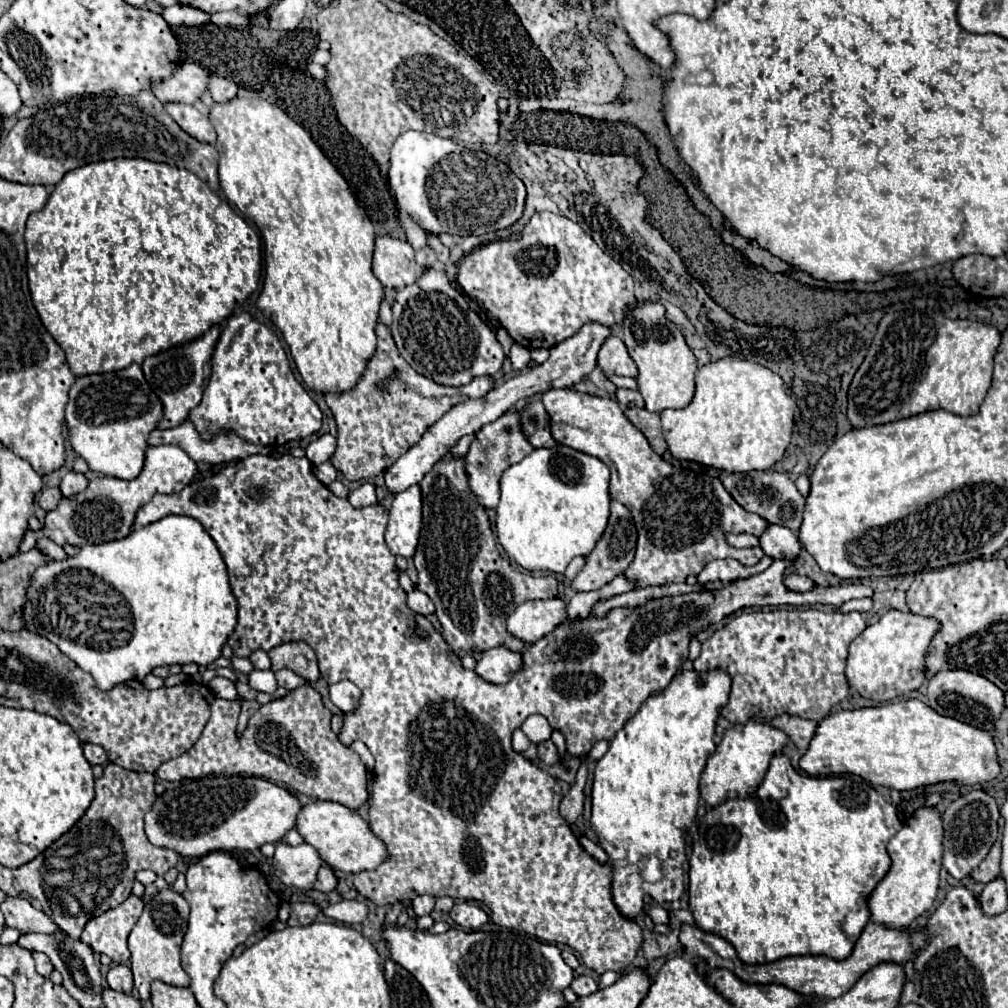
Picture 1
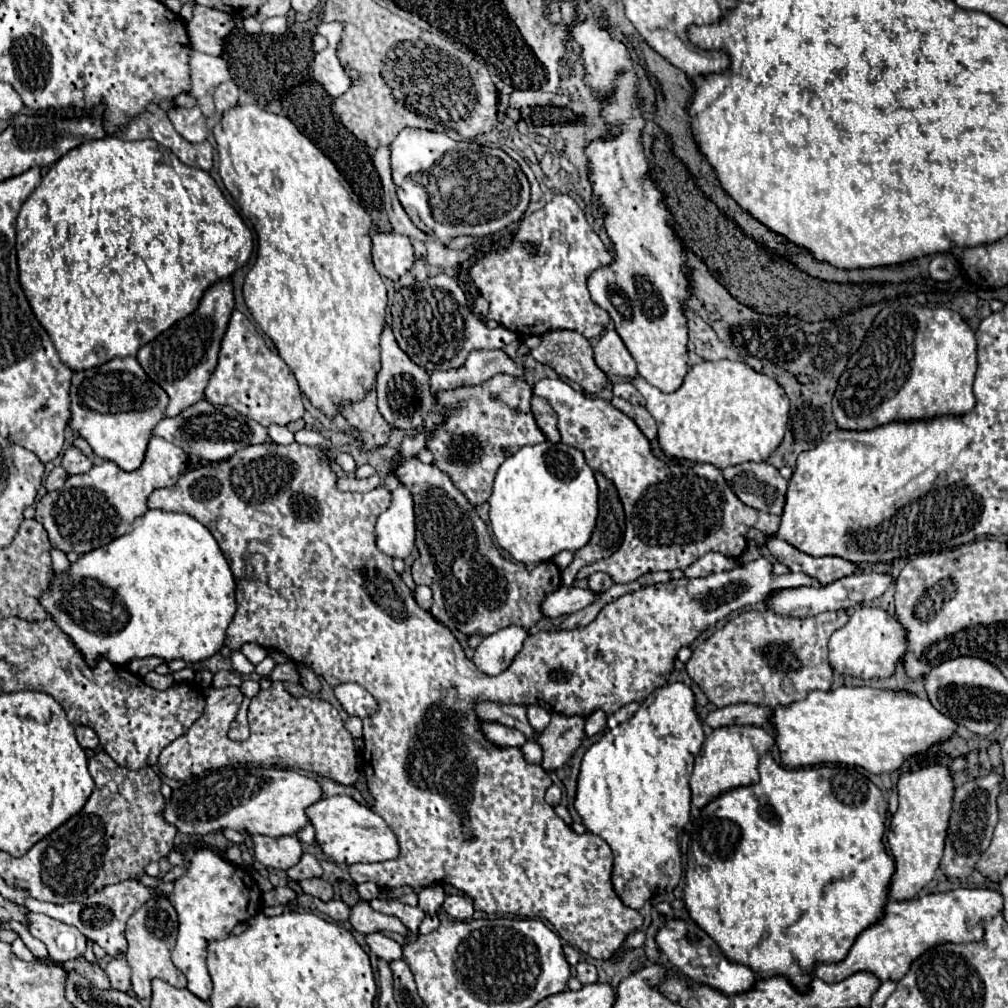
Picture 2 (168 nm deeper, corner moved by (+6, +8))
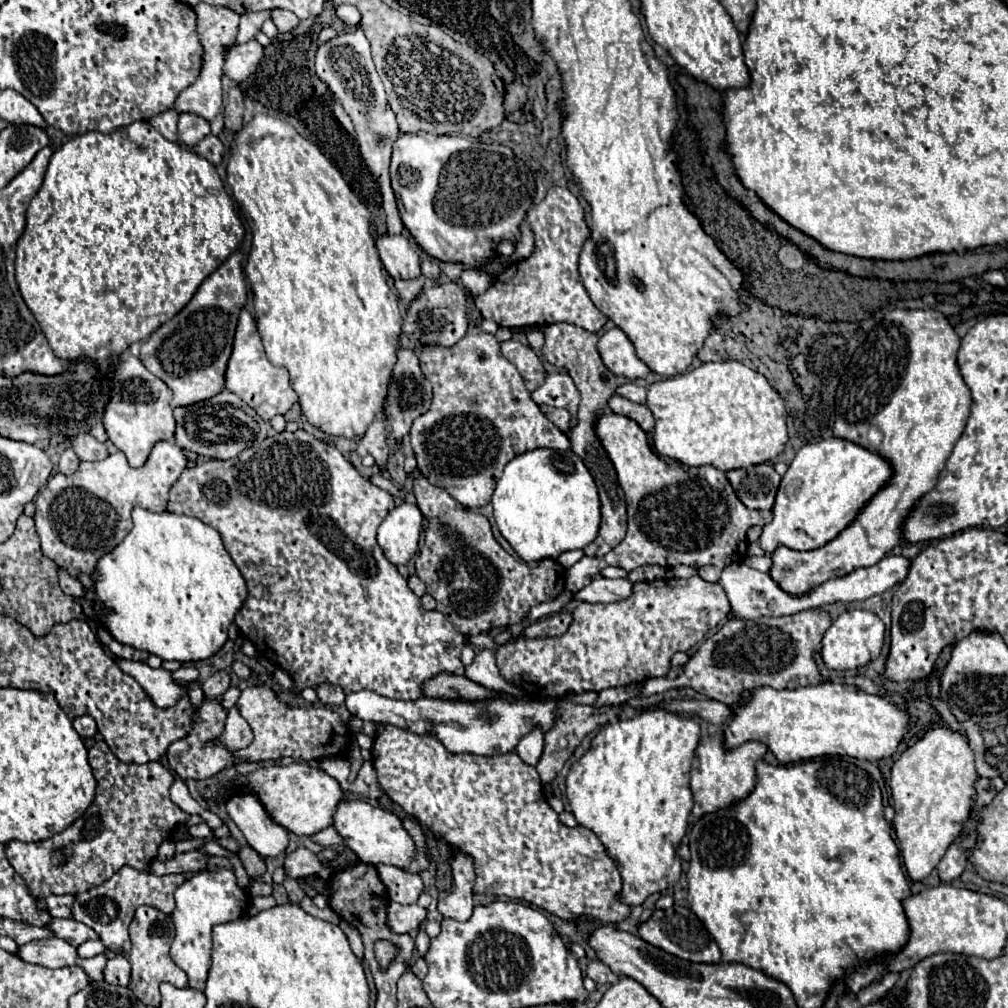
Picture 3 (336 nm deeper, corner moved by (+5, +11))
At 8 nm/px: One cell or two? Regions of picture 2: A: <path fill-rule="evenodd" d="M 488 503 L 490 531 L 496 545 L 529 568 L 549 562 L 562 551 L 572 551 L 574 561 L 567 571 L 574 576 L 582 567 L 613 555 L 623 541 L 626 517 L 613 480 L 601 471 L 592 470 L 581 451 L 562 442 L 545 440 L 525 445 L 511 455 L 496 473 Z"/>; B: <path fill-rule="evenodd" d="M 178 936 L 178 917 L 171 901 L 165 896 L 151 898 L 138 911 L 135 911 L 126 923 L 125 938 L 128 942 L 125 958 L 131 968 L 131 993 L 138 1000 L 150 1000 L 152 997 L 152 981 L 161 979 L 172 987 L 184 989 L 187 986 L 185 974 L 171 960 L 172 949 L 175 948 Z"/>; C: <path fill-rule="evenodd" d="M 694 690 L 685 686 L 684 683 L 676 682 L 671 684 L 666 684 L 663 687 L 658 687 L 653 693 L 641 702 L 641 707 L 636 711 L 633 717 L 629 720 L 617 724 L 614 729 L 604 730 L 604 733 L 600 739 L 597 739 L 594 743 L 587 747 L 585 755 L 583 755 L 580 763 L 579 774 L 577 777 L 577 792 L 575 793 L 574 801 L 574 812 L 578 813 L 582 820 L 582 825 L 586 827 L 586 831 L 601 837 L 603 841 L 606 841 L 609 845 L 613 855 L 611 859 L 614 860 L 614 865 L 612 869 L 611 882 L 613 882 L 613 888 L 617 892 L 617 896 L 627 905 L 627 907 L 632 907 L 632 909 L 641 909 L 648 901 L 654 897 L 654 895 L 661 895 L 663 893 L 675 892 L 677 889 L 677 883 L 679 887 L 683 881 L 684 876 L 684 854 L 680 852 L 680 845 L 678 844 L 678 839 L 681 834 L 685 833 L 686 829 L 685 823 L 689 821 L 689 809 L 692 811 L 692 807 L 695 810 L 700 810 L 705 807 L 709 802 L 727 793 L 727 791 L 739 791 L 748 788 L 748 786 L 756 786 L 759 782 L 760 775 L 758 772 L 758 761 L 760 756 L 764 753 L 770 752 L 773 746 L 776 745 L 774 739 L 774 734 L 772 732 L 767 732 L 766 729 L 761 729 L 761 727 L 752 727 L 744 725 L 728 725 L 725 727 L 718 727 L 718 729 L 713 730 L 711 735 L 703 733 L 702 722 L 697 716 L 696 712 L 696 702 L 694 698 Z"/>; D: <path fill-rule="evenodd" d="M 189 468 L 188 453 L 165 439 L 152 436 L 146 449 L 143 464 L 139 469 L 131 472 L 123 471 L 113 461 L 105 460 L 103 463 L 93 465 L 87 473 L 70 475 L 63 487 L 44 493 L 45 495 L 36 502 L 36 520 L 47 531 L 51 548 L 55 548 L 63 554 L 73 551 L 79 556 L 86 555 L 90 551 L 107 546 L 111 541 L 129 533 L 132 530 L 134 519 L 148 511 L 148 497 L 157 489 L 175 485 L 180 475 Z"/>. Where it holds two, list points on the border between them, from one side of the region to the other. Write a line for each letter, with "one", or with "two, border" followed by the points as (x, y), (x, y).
A: two, border (594, 470), (593, 476), (598, 490), (595, 526), (586, 543), (573, 553)
B: one
C: two, border (705, 737), (700, 750), (694, 757), (690, 771), (689, 790), (691, 807)
D: one

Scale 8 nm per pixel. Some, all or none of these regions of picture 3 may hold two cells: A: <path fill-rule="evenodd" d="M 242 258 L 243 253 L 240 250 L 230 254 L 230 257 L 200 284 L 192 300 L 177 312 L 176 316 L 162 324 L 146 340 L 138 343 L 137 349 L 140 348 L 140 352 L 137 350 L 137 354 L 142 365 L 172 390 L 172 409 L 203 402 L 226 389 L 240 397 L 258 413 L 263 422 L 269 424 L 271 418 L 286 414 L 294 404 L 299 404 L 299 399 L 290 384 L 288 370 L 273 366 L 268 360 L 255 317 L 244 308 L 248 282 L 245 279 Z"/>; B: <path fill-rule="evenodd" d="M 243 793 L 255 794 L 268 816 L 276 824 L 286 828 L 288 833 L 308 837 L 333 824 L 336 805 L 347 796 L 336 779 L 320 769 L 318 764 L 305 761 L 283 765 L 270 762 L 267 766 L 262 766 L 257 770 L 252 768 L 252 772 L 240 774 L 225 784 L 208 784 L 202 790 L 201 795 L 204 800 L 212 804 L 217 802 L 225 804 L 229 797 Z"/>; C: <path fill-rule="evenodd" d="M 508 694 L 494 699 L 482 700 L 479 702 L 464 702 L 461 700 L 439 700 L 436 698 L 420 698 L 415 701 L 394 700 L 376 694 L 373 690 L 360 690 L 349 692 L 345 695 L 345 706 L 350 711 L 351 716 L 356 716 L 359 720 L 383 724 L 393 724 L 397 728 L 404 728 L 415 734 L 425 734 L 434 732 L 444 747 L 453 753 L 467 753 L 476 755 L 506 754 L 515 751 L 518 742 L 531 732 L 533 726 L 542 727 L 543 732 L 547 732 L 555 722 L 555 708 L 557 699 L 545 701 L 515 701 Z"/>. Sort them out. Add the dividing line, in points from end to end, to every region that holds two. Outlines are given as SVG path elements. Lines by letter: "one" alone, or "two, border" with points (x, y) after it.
A: two, border (243, 306), (238, 314), (231, 352), (225, 365), (224, 388)
B: one
C: one

